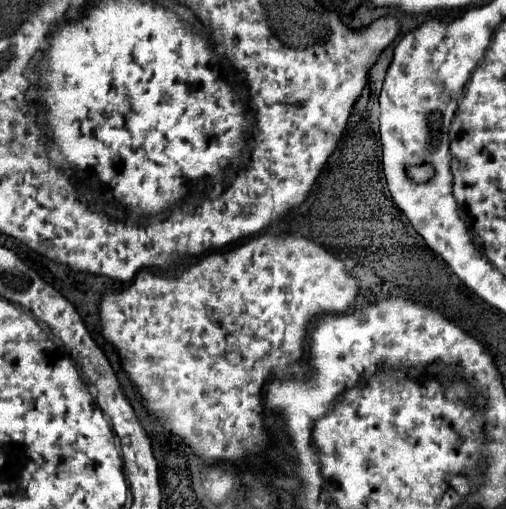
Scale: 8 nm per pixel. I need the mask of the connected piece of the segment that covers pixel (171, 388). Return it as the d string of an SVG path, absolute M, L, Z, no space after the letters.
M271 230L266 231L262 236L254 236L248 242L240 244L238 248L226 250L226 252L216 252L216 262L196 262L188 266L182 274L154 274L150 270L142 270L136 274L134 282L130 288L116 292L116 294L106 294L100 302L100 332L102 336L114 344L122 356L124 370L128 378L136 384L144 398L144 406L158 418L162 418L164 426L182 438L198 456L202 456L206 462L216 462L216 460L240 460L248 454L256 454L268 446L268 434L264 432L262 426L262 402L260 402L260 390L266 380L276 378L276 376L300 376L304 372L304 366L300 366L302 358L302 342L306 336L306 326L308 322L318 316L318 314L334 314L334 312L346 312L350 304L354 302L358 294L356 280L346 272L344 264L326 252L322 246L316 242L302 238L298 234L292 236L274 236Z

